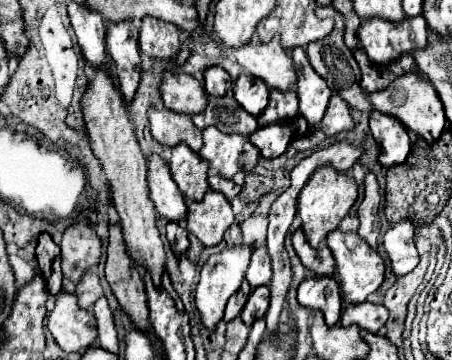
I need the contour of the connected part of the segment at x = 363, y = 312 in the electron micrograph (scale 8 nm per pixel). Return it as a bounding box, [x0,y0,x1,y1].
[341,302,389,332]

